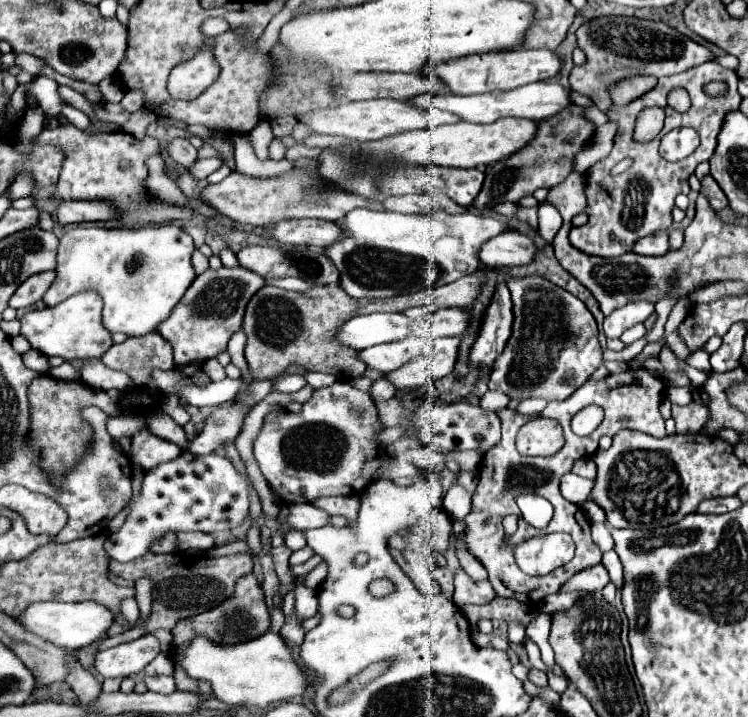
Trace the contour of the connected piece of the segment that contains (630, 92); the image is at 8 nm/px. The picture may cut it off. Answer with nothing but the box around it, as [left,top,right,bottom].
[608,76,658,106]

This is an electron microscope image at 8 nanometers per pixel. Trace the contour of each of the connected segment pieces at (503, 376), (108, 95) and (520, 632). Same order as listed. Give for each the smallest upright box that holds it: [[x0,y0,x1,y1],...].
[[488,274,602,400],[100,78,126,104],[508,622,526,646]]

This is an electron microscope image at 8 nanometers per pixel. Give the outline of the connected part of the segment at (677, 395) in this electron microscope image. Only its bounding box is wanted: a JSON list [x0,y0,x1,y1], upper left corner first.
[666,386,692,405]

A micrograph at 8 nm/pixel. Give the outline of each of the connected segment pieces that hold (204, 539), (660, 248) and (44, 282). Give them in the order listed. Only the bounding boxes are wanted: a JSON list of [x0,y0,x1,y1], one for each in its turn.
[[178,532,216,550],[632,232,668,256],[10,272,54,308]]

